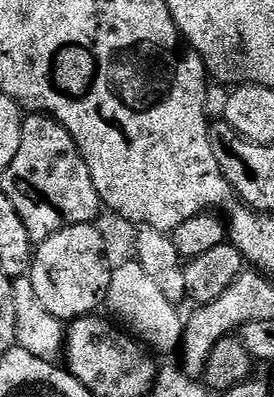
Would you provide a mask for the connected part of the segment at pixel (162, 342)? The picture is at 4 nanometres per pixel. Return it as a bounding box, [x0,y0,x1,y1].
[105,260,185,352]

